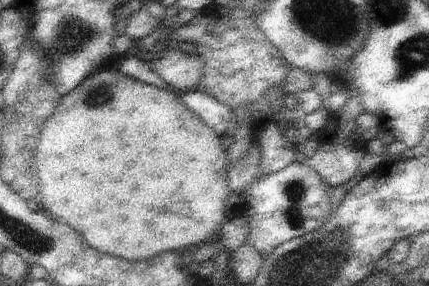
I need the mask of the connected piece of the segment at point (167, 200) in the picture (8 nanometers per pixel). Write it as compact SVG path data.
M104 66L91 76L88 76L77 88L74 88L61 97L61 102L53 110L53 114L45 120L43 130L36 148L36 166L39 177L39 201L44 206L43 210L59 220L65 221L69 226L73 226L87 244L93 246L102 253L119 256L127 260L151 260L163 252L169 250L179 250L191 246L201 246L219 236L222 226L227 221L226 205L229 198L229 178L227 178L227 166L229 158L227 151L221 144L221 138L209 124L205 124L203 118L199 118L193 110L185 106L185 102L176 90L165 90L151 84L125 75L119 68Z

